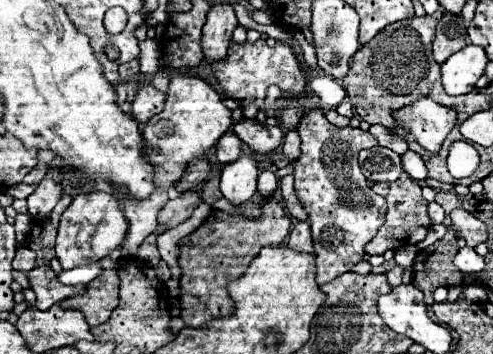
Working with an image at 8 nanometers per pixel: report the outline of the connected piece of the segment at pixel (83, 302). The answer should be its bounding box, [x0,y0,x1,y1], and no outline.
[61,271,119,327]

